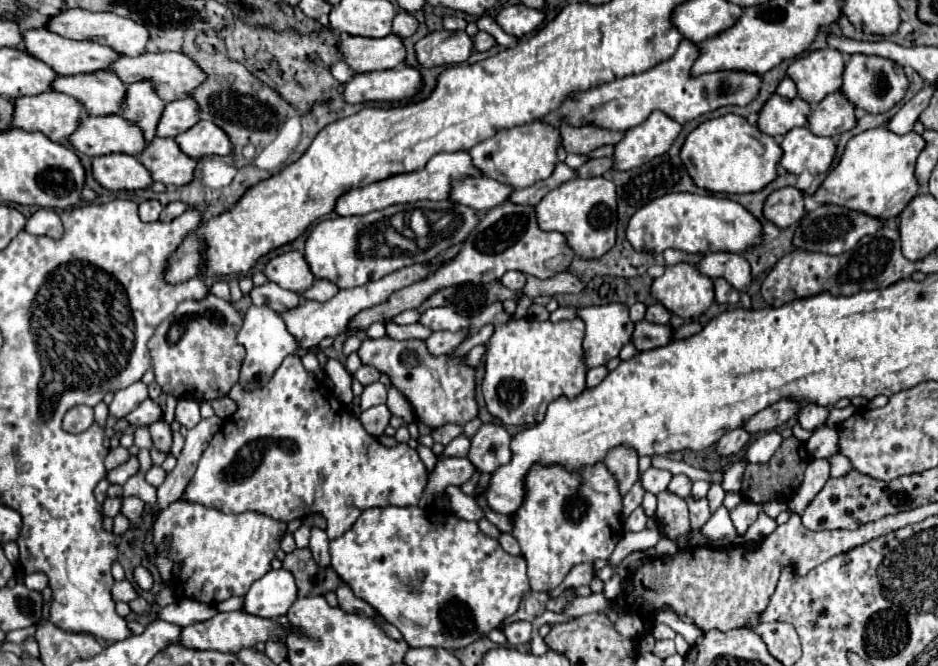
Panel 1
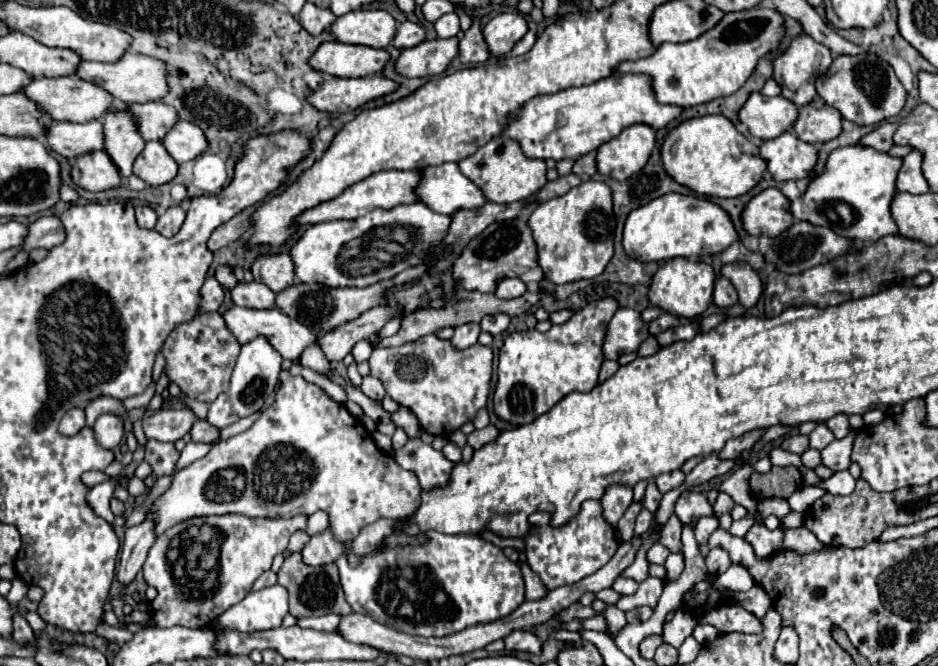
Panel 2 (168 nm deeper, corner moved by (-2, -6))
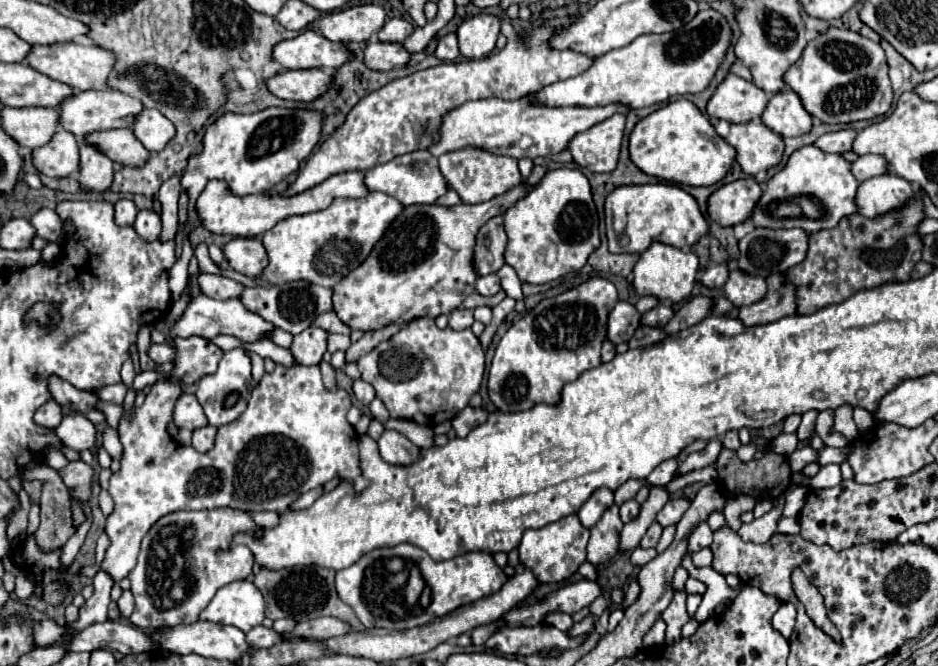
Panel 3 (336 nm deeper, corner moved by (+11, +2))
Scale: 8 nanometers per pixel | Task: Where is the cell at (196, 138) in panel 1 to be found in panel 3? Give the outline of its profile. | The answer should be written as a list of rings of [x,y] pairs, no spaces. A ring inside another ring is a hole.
[[[143,109],[131,125],[135,137],[151,151],[159,153],[175,137],[175,125],[157,109]]]

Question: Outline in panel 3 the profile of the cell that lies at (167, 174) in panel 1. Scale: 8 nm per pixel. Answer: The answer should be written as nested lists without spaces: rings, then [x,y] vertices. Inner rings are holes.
[[[111,129],[111,131],[97,131],[83,137],[85,143],[97,145],[109,159],[121,165],[145,165],[151,153],[139,145],[139,139],[131,129]]]

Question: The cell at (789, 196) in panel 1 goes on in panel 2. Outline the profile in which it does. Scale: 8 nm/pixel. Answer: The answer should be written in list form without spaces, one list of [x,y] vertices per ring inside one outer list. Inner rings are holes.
[[[768,187],[746,203],[742,211],[742,227],[754,237],[778,237],[792,223],[788,205],[790,201],[776,187]]]

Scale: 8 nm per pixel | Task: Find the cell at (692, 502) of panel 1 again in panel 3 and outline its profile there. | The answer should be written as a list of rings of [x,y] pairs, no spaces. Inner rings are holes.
[[[701,521],[699,525],[695,525],[693,533],[689,535],[689,553],[699,551],[701,547],[709,547],[713,541],[713,531],[709,529],[707,521]]]

